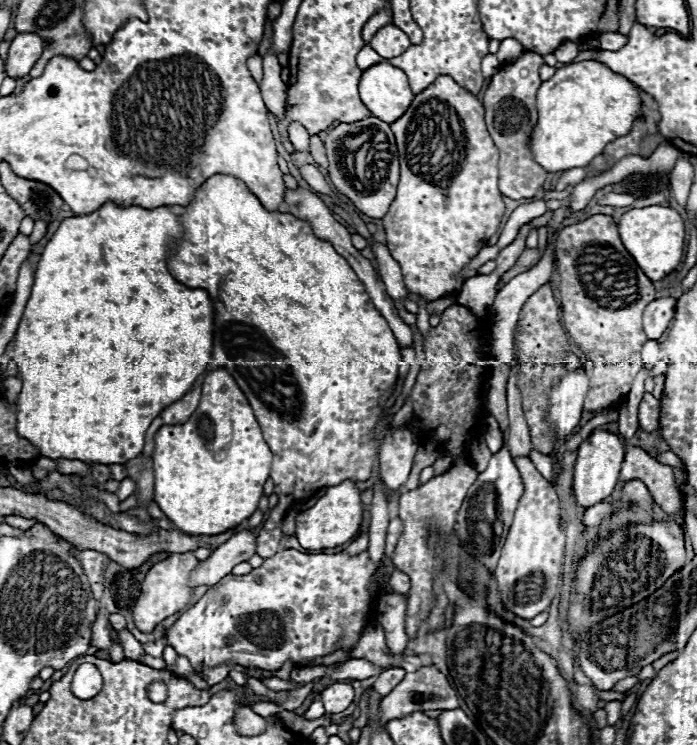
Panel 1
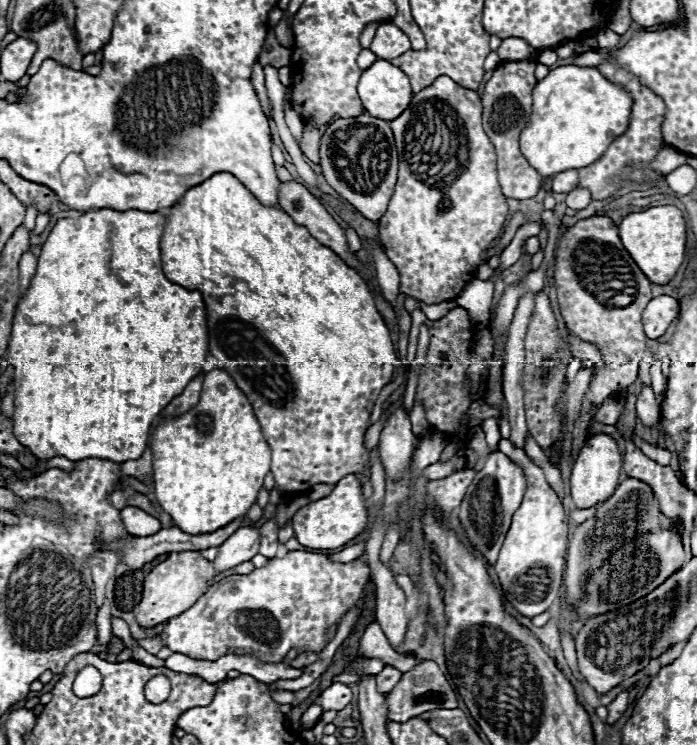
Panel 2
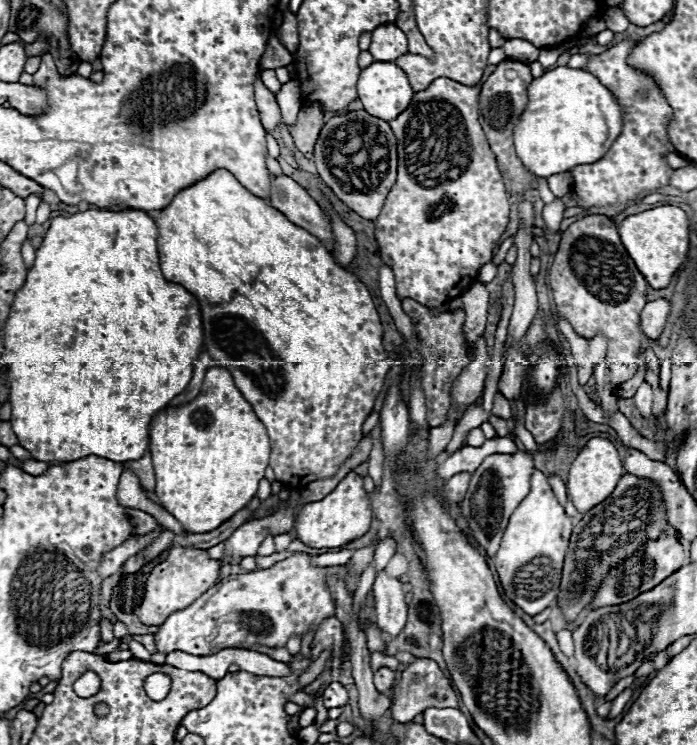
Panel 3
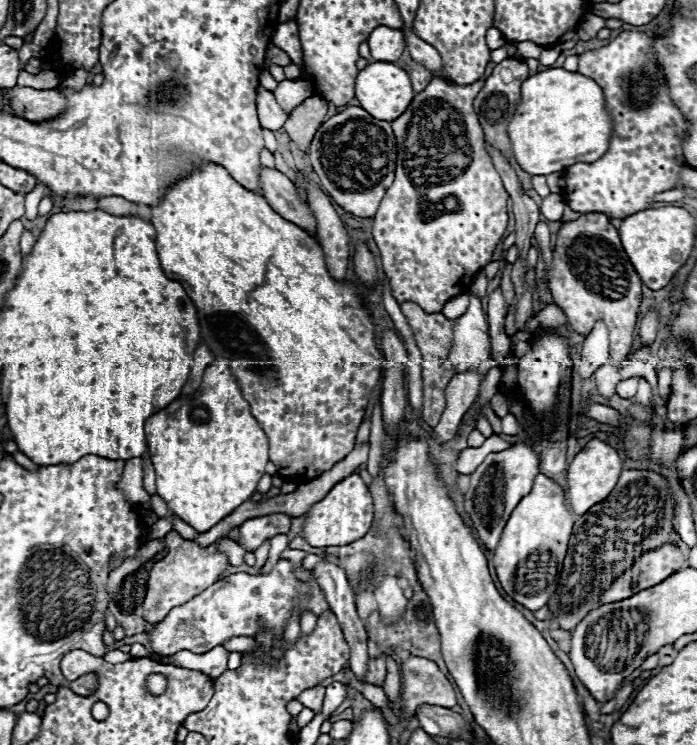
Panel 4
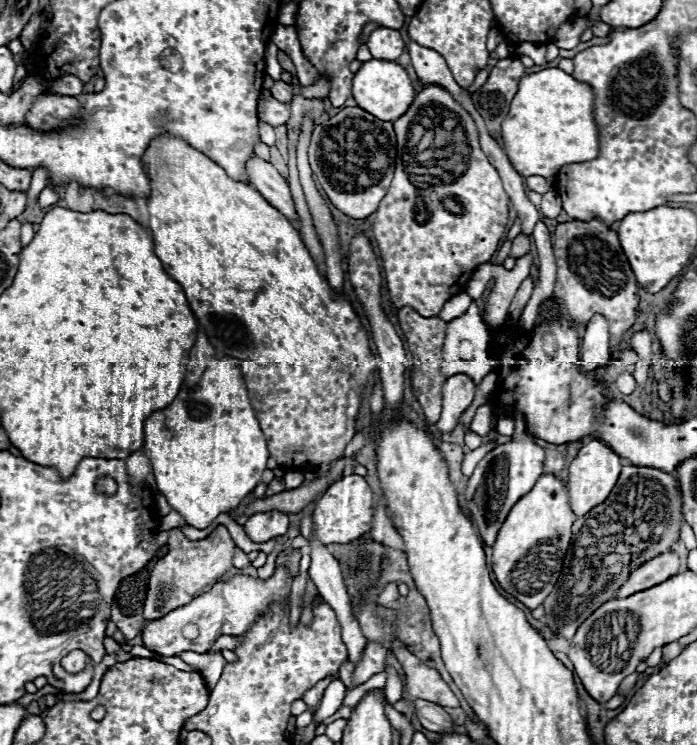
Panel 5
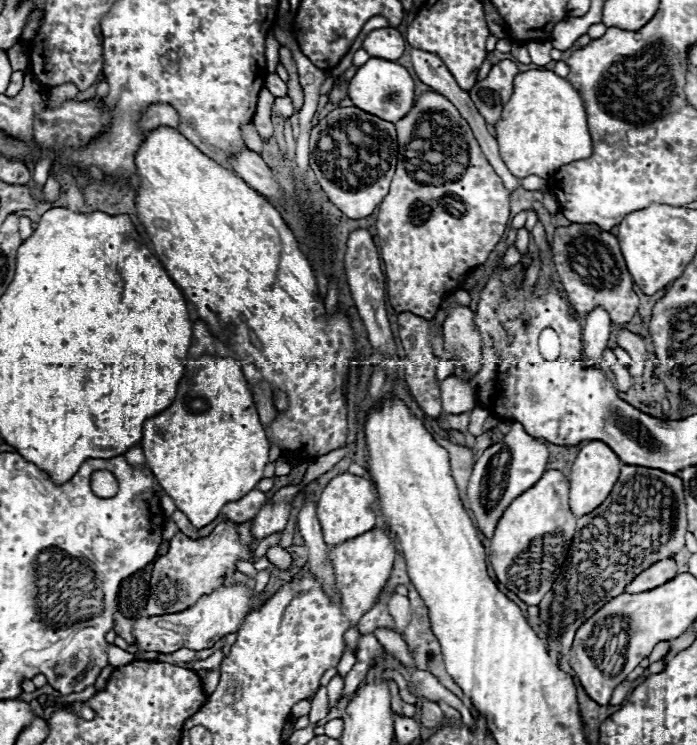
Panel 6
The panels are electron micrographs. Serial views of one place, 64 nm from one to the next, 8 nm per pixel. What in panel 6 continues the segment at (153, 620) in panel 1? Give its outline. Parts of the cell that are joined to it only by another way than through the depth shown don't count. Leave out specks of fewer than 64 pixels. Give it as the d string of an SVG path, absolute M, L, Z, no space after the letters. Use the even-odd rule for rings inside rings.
M222 522L214 528L210 536L198 538L198 540L192 540L178 530L170 540L168 554L160 556L154 562L150 596L146 602L146 616L160 616L160 614L172 614L176 610L186 610L200 596L214 592L236 572L236 560L240 558L250 562L258 560L258 558L252 558L252 550L246 548L246 544L252 544L252 542L254 542L254 536L250 532L250 522L244 522L244 524Z

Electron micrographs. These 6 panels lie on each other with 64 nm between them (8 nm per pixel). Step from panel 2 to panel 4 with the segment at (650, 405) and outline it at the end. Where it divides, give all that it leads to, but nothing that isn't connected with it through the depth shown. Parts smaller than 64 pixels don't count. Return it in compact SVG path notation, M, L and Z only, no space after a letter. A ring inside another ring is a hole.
M640 378L640 386L638 386L638 394L634 396L642 406L648 406L650 404L650 396L652 396L652 392L650 392L650 384L644 380L644 378Z

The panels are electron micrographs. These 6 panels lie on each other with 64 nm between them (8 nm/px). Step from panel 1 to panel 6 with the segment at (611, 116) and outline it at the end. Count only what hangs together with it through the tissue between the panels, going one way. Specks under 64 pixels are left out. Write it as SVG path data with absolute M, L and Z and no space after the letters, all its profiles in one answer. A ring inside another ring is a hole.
M528 70L520 72L514 78L514 94L510 102L504 106L502 118L496 124L496 138L502 160L506 162L510 172L518 178L526 178L532 174L540 178L550 178L560 166L592 156L584 98L566 78L558 76L554 70Z

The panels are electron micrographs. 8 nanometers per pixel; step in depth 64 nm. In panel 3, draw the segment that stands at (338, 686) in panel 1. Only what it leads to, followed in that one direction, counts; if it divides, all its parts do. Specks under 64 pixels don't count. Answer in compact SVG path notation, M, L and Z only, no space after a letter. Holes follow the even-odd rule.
M332 682L324 694L322 694L322 700L324 700L324 706L326 708L340 708L340 706L346 706L348 704L348 692L342 684L338 682Z

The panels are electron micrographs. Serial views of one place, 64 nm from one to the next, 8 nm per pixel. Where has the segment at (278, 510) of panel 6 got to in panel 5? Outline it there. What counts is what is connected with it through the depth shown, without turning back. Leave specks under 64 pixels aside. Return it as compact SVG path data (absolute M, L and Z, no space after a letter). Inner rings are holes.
M266 512L266 514L254 514L246 520L244 530L248 534L248 538L256 544L268 542L274 536L282 536L288 530L288 514L284 512Z

